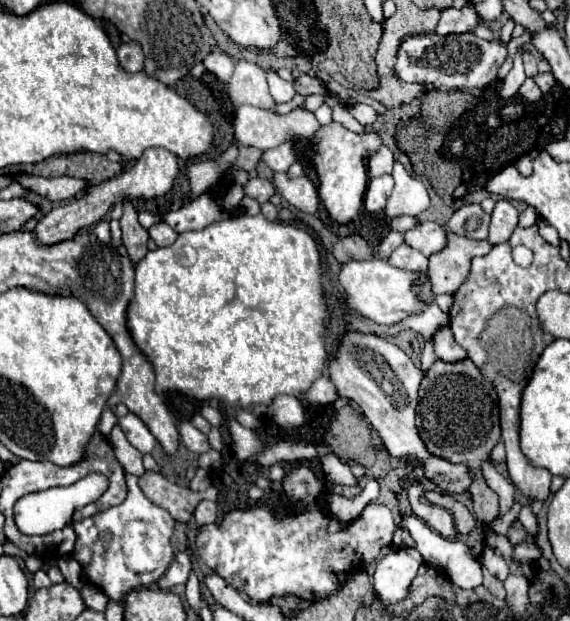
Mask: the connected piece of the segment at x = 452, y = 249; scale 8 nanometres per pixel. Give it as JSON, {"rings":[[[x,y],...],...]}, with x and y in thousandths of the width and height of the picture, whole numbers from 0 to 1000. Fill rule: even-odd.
{"rings":[[[786,374],[786,396],[751,415],[761,473],[796,473],[821,444],[825,419],[856,409],[860,399],[863,393],[856,386],[828,386]]]}

